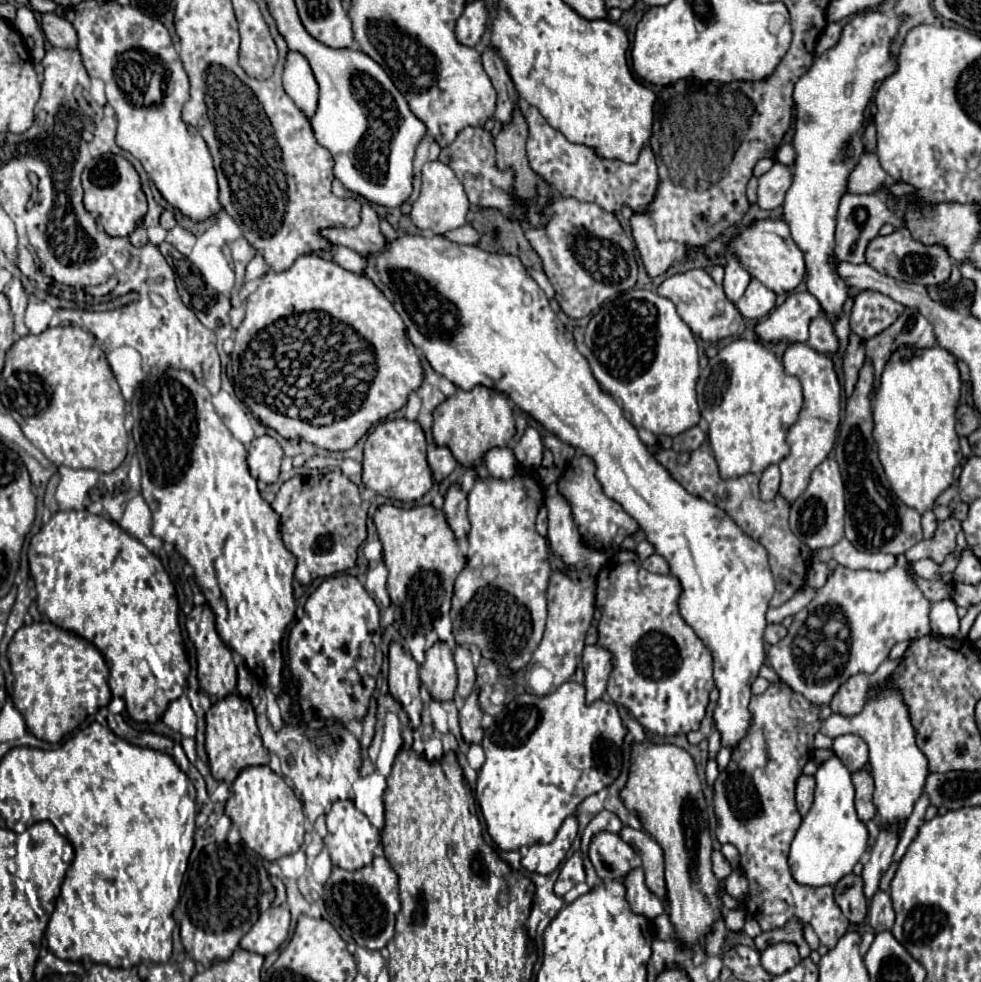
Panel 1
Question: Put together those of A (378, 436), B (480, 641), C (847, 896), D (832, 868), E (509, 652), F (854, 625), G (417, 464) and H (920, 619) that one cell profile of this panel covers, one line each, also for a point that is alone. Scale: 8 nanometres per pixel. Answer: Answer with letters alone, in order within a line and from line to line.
A G
B E
C
D
F H

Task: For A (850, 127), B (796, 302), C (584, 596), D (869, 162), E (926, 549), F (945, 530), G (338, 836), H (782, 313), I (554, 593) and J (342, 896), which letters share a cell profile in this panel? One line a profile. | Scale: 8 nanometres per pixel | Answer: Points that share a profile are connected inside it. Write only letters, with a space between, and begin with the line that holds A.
A
B H
C I
D
E F
G
J

